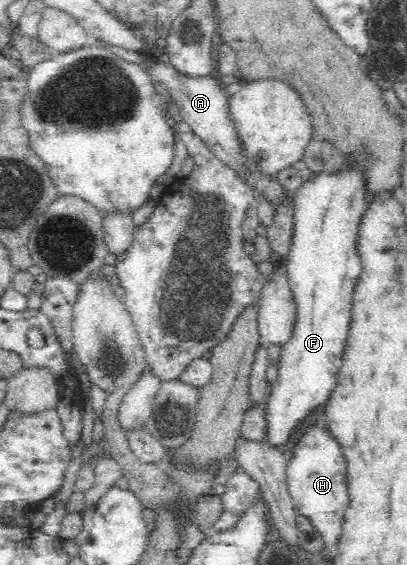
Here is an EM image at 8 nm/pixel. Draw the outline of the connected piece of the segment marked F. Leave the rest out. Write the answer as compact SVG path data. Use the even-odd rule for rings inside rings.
M346 168L346 172L339 177L329 177L329 175L317 175L313 180L305 182L297 192L295 198L295 226L294 234L292 238L291 247L287 254L287 260L285 260L285 267L283 268L288 276L288 281L291 287L291 292L293 293L296 305L297 305L297 322L292 334L292 337L284 342L283 350L281 354L281 362L279 363L278 375L275 377L274 381L270 381L270 394L267 398L267 403L264 405L263 409L263 420L265 425L265 434L262 440L262 444L268 446L273 450L282 449L295 438L295 434L299 432L299 428L305 424L305 420L319 408L319 406L326 405L326 402L330 400L332 392L337 388L337 381L339 370L343 366L343 356L344 350L347 346L347 338L349 338L351 330L351 314L352 314L352 300L353 294L355 292L355 286L357 286L357 279L360 273L361 262L358 254L358 228L360 226L361 212L364 207L363 196L365 196L365 191L363 191L363 179L357 171L351 171L350 168Z

